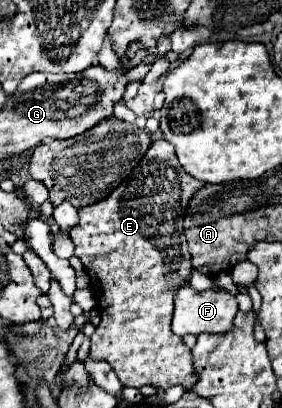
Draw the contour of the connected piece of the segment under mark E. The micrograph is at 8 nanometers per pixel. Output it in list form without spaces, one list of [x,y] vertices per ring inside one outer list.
[[[152,141],[132,175],[124,179],[106,199],[90,207],[82,207],[80,223],[70,231],[70,239],[76,247],[74,255],[82,261],[90,277],[90,289],[102,315],[102,321],[90,339],[92,345],[88,357],[110,363],[124,387],[152,385],[166,391],[172,385],[190,389],[196,383],[192,353],[184,345],[182,337],[172,333],[170,321],[176,291],[180,291],[180,285],[188,285],[188,275],[192,273],[192,255],[184,237],[184,215],[192,195],[200,191],[200,187],[204,187],[204,183],[192,179],[192,175],[180,167],[174,147],[168,141]]]

